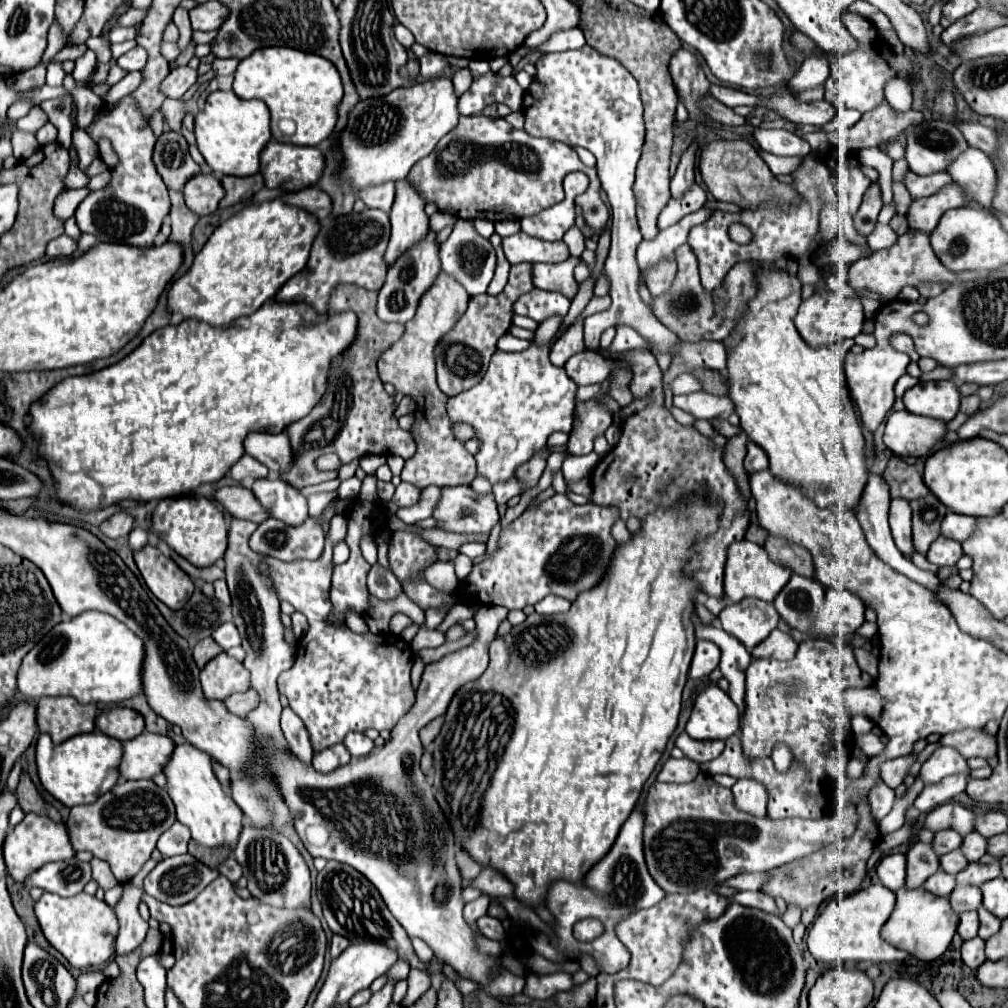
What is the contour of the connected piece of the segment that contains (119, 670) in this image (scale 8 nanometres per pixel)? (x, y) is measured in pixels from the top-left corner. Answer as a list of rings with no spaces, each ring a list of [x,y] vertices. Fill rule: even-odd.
[[[86,611],[54,625],[54,629],[50,629],[50,633],[46,633],[46,637],[42,637],[38,645],[24,657],[18,671],[18,691],[30,701],[46,695],[70,695],[78,703],[120,703],[142,693],[142,663],[144,643],[136,633],[108,613]]]

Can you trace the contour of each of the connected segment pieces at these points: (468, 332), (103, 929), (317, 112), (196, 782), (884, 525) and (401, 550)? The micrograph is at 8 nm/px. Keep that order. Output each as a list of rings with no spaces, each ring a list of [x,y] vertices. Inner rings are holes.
[[[522,263],[522,265],[512,265],[508,285],[504,287],[504,291],[500,295],[492,297],[492,295],[484,293],[484,295],[478,295],[478,297],[470,297],[466,313],[458,319],[458,323],[452,329],[452,333],[442,337],[442,341],[438,341],[438,345],[434,349],[438,387],[448,397],[452,397],[456,393],[462,393],[462,391],[474,387],[476,383],[480,383],[480,379],[484,377],[484,373],[488,369],[492,353],[496,351],[496,343],[498,343],[498,339],[504,333],[509,332],[514,337],[528,341],[534,337],[532,331],[512,325],[512,315],[514,315],[512,305],[514,305],[514,301],[520,295],[528,293],[530,289],[534,289],[534,283],[532,283],[532,265]]]
[[[44,893],[34,905],[34,913],[44,937],[56,951],[60,951],[66,957],[66,961],[74,969],[102,967],[114,955],[118,919],[114,915],[114,909],[106,905],[106,901],[100,901],[88,893],[78,893],[74,897]]]
[[[262,47],[262,49],[256,49],[250,57],[242,59],[238,63],[238,69],[234,73],[234,87],[232,89],[240,99],[262,99],[268,105],[270,117],[272,117],[272,123],[270,123],[272,137],[276,141],[282,141],[282,143],[288,141],[288,143],[294,143],[294,145],[320,145],[332,135],[334,125],[338,121],[338,103],[342,99],[342,81],[340,81],[338,71],[324,57],[316,57],[316,55],[298,51],[298,49],[290,49],[290,47]],[[284,117],[294,119],[296,125],[298,125],[298,129],[292,137],[284,137],[278,131],[278,121],[284,119]]]
[[[182,743],[174,747],[174,753],[164,765],[162,773],[168,781],[168,795],[174,801],[176,817],[180,823],[188,825],[192,831],[192,839],[206,847],[220,847],[220,845],[236,845],[240,829],[242,829],[242,809],[234,803],[234,799],[222,789],[214,771],[212,771],[212,757],[202,753],[190,743]]]
[[[868,471],[868,483],[866,483],[866,489],[862,491],[862,501],[858,501],[858,505],[856,505],[856,509],[854,509],[856,519],[860,521],[860,527],[862,527],[864,535],[868,535],[868,537],[866,537],[868,545],[874,549],[874,553],[876,553],[884,563],[888,563],[888,565],[890,565],[892,569],[896,569],[898,573],[910,577],[912,581],[916,581],[916,583],[920,583],[920,585],[924,585],[924,587],[928,587],[928,589],[936,589],[938,583],[940,583],[940,579],[938,579],[934,573],[930,573],[930,571],[918,569],[918,567],[916,567],[910,559],[906,559],[906,557],[898,551],[898,547],[894,545],[890,527],[888,527],[888,505],[890,505],[890,495],[888,495],[888,485],[886,485],[884,477],[882,477],[882,475],[876,475],[876,473],[872,473],[872,471]]]
[[[394,531],[388,545],[390,571],[404,585],[410,577],[418,577],[426,567],[438,561],[436,547],[421,539],[412,531]]]

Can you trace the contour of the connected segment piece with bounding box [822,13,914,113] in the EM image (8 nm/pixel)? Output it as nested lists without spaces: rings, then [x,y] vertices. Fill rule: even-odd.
[[[846,13],[844,23],[848,31],[854,35],[854,39],[860,43],[860,51],[848,53],[848,55],[834,55],[834,53],[822,53],[830,61],[830,77],[826,79],[826,101],[834,107],[848,107],[856,109],[860,113],[868,113],[870,109],[876,109],[884,101],[884,87],[890,79],[896,77],[910,77],[912,75],[912,59],[902,53],[900,57],[892,51],[888,41],[878,33],[878,29],[866,19],[856,13]]]

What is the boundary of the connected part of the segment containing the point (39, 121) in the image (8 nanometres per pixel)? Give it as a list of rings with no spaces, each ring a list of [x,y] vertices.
[[[32,107],[26,117],[16,121],[16,129],[28,131],[28,133],[36,133],[46,121],[48,121],[48,115],[40,107]]]

